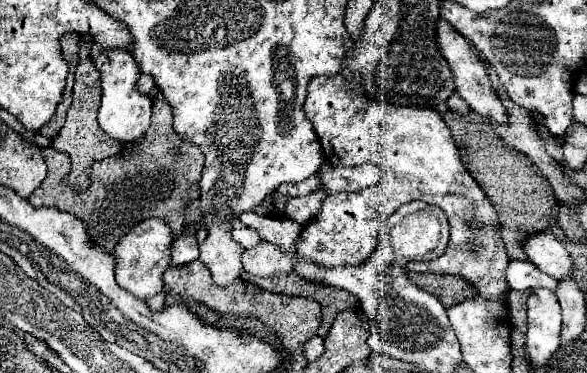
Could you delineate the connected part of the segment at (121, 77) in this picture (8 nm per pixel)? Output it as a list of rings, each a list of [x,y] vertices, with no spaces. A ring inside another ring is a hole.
[[[90,47],[94,65],[98,67],[102,75],[102,105],[98,111],[98,123],[100,127],[112,135],[114,139],[138,139],[146,133],[152,117],[152,101],[148,95],[142,95],[136,91],[136,81],[140,77],[138,65],[132,59],[130,51],[124,49],[114,49],[106,51],[102,47]]]

